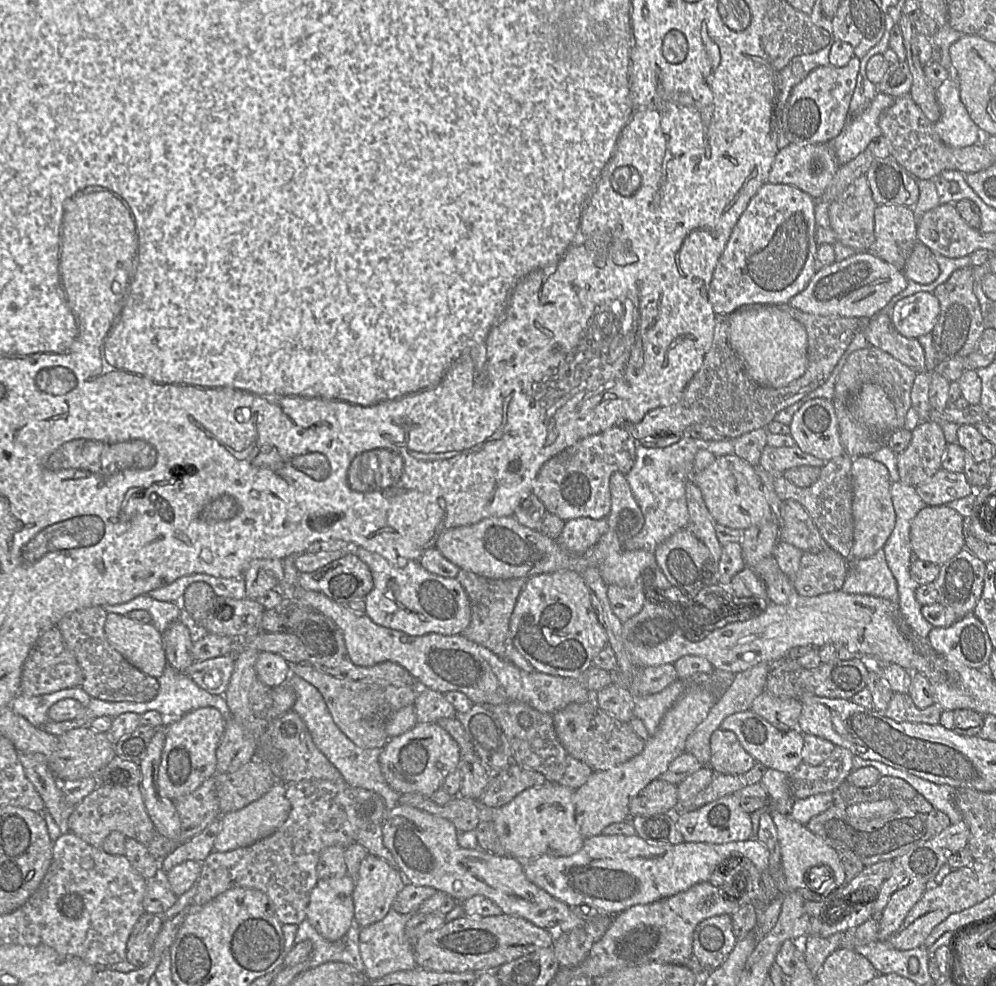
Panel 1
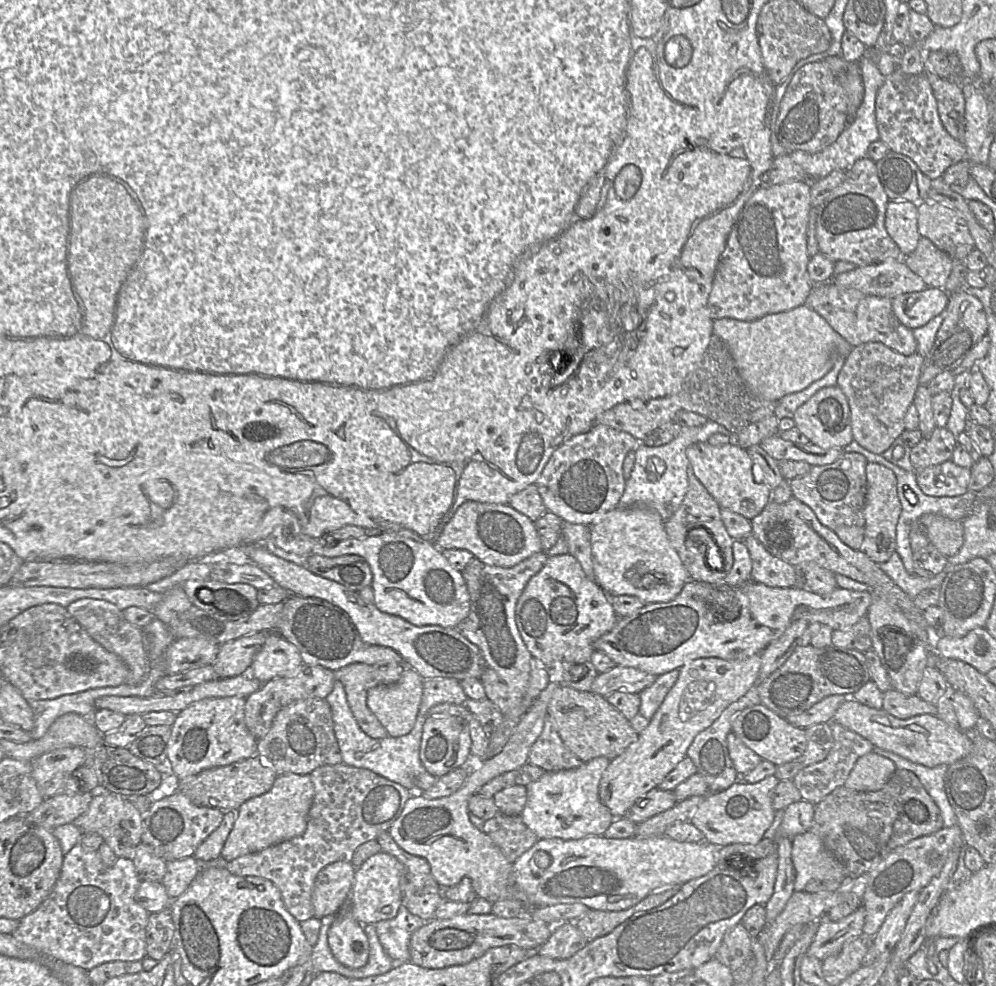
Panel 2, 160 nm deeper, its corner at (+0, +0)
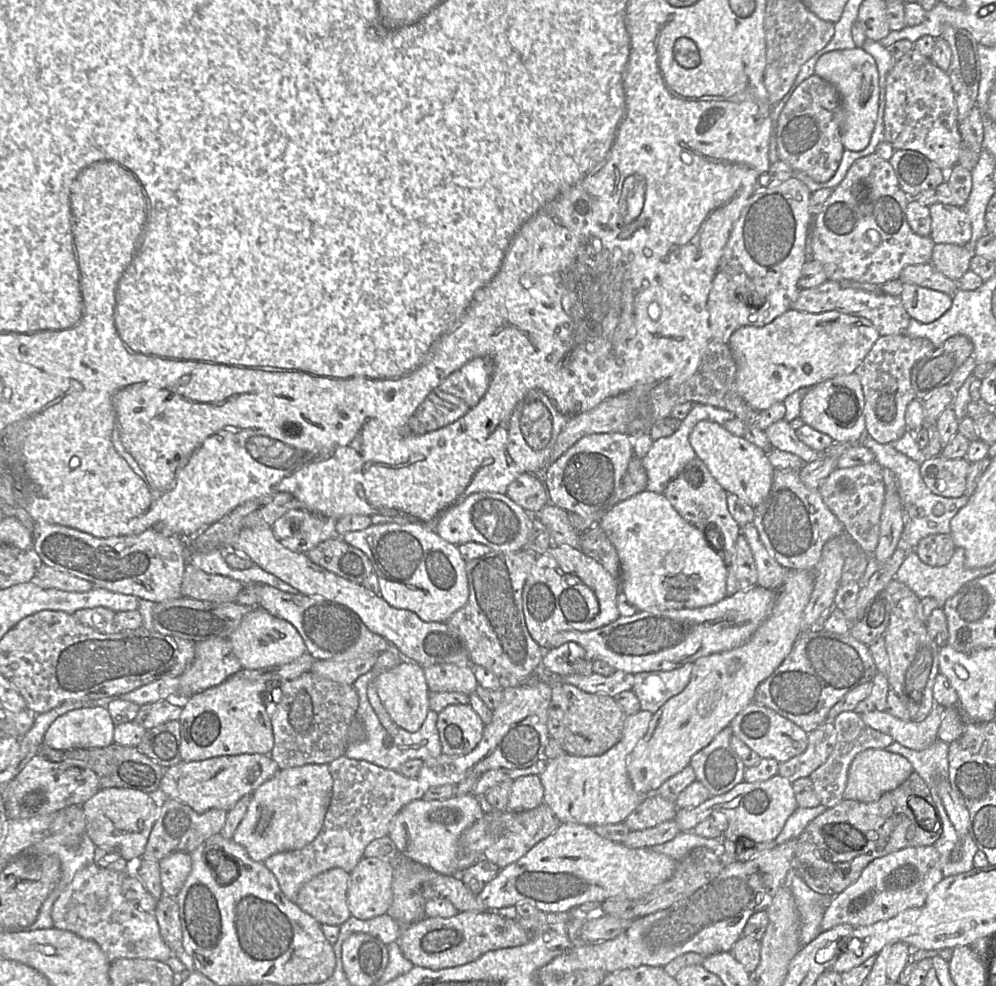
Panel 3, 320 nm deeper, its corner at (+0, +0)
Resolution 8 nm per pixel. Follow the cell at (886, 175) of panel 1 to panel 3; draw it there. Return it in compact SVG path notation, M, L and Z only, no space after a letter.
M895 150L888 161L894 169L900 188L909 198L932 190L944 182L944 171L920 152Z

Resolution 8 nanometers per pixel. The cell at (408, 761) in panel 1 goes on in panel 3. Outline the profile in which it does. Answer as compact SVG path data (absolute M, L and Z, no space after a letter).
M470 704L445 707L437 718L442 753L468 754L481 740L484 728L483 721Z

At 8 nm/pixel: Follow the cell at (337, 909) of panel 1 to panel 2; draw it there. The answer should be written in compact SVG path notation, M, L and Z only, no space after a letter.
M348 904L333 917L328 945L334 958L349 968L363 967L369 958L369 941L363 925L351 914Z

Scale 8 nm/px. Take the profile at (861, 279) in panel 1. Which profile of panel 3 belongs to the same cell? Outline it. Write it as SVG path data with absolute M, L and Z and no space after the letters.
M930 263L906 266L898 279L903 284L915 284L950 296L953 296L959 289L958 282L946 277Z

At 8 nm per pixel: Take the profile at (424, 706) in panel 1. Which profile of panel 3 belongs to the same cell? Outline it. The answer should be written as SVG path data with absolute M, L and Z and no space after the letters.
M435 664L423 667L430 693L461 692L472 694L477 688L477 680L472 665Z

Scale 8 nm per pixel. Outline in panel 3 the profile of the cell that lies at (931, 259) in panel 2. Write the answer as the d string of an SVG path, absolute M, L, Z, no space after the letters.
M939 243L933 248L930 264L949 279L958 282L967 271L970 271L970 262L974 255L965 246Z

